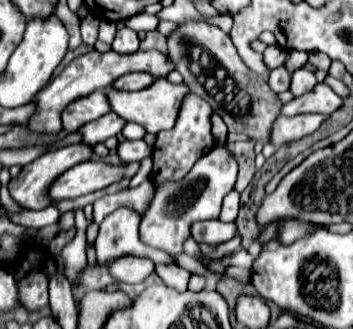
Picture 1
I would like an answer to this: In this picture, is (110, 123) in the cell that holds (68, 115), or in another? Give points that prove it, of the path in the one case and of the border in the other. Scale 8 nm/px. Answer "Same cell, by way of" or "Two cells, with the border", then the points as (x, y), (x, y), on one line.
Two cells, with the border (79, 131), (85, 124), (98, 120), (101, 116), (105, 116), (105, 114), (109, 114), (112, 111)

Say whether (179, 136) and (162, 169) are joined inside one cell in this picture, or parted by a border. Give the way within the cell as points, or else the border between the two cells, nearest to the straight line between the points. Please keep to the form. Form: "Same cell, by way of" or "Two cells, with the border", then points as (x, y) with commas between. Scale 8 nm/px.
Same cell, by way of (170, 151)

